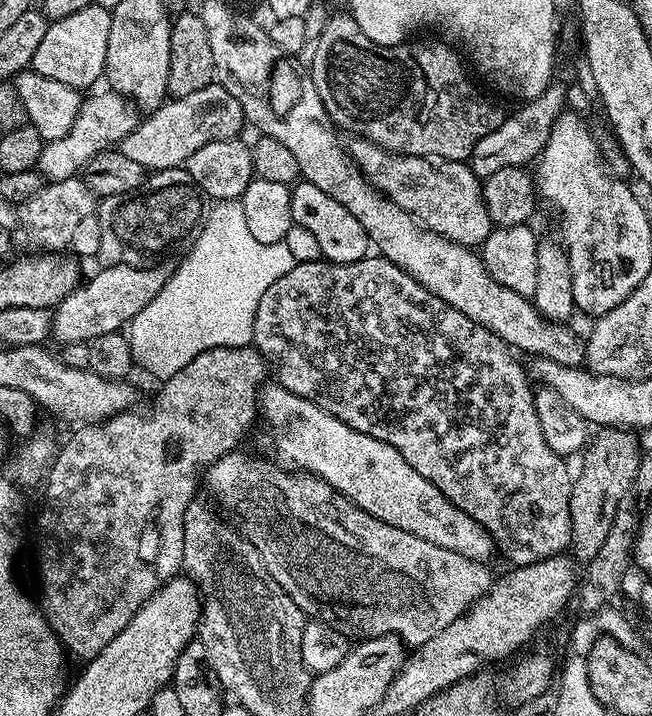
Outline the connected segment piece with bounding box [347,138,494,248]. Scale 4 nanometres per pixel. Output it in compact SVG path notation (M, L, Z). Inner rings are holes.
M356 138L351 142L353 144L347 145L349 156L358 165L365 178L383 196L389 196L396 205L410 213L424 227L446 237L455 244L471 248L483 247L486 238L492 233L494 225L489 211L486 210L481 177L474 175L471 167L465 161L443 160L441 156L398 156L363 138Z

